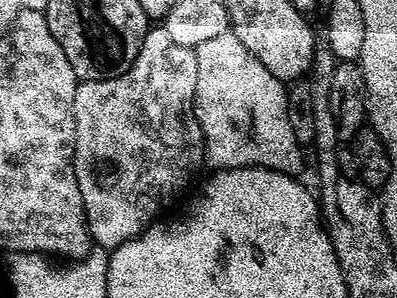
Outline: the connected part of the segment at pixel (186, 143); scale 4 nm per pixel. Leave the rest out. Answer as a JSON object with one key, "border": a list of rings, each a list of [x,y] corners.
{"border":[[[163,27],[149,28],[134,63],[122,75],[105,81],[80,81],[74,95],[76,143],[72,166],[82,191],[89,238],[105,251],[137,237],[161,216],[160,208],[206,161],[204,132],[196,118],[198,59],[191,45],[174,43]]]}

